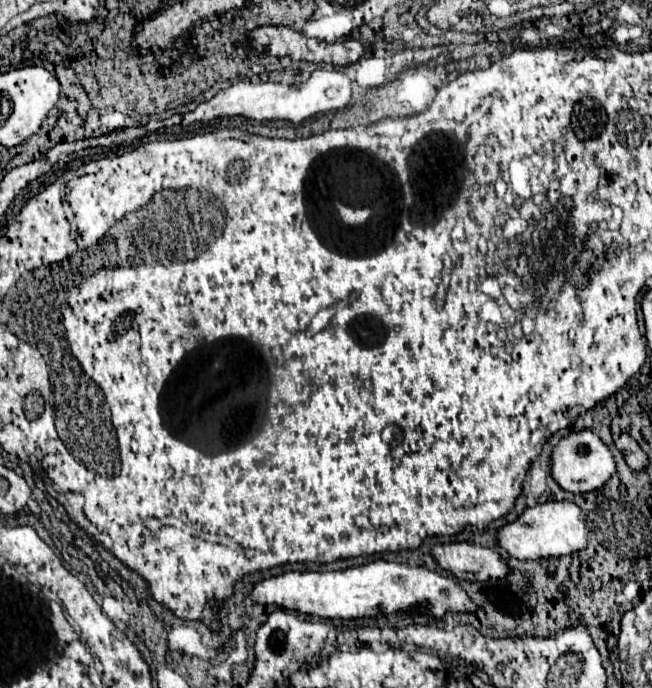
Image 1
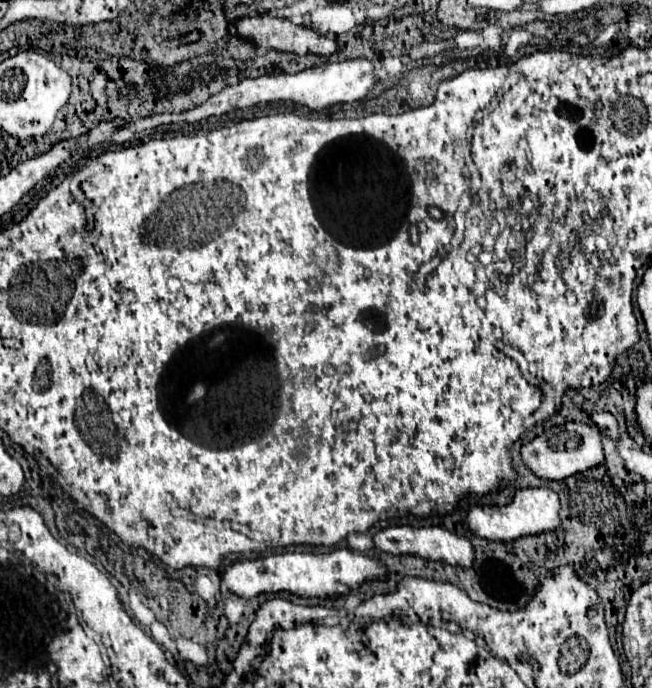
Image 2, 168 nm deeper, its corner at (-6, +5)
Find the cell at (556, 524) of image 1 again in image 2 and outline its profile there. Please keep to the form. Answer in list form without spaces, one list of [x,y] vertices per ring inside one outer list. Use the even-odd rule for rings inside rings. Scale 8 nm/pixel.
[[[519,489],[513,501],[505,507],[473,507],[467,515],[465,525],[477,535],[497,543],[513,543],[525,535],[539,535],[539,533],[553,533],[561,527],[561,499],[551,489]]]

